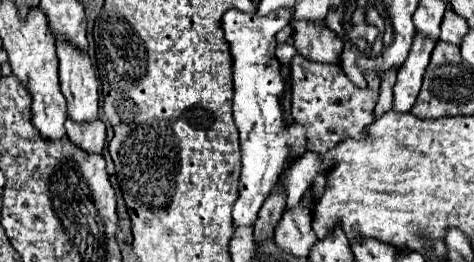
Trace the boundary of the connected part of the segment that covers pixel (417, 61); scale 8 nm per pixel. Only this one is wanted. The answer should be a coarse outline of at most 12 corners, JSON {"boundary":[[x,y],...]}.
{"boundary":[[415,34],[397,74],[393,108],[407,112],[419,94],[435,40]]}

